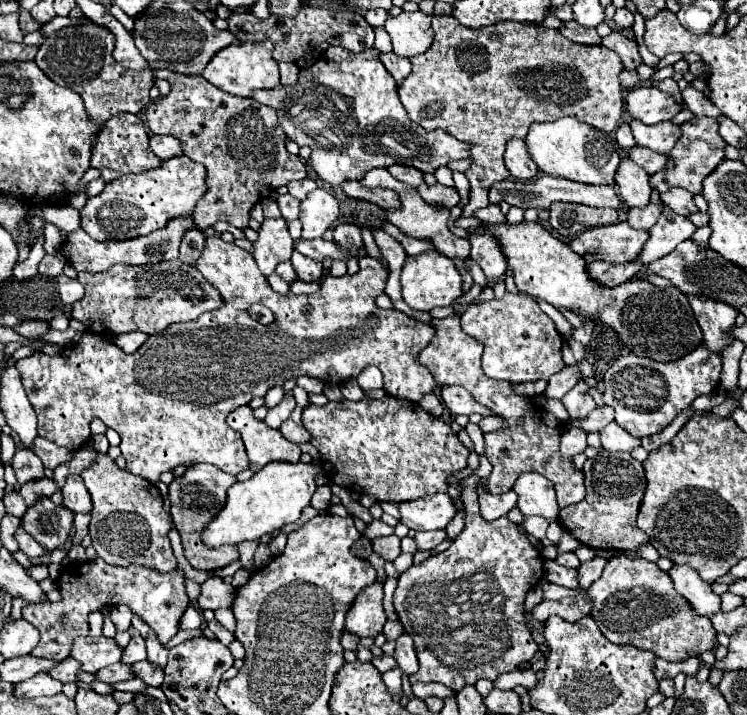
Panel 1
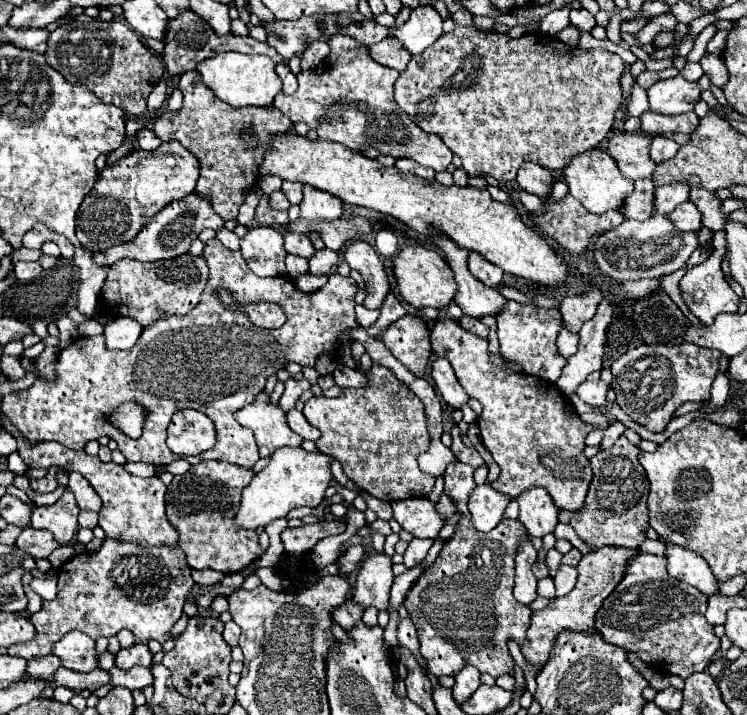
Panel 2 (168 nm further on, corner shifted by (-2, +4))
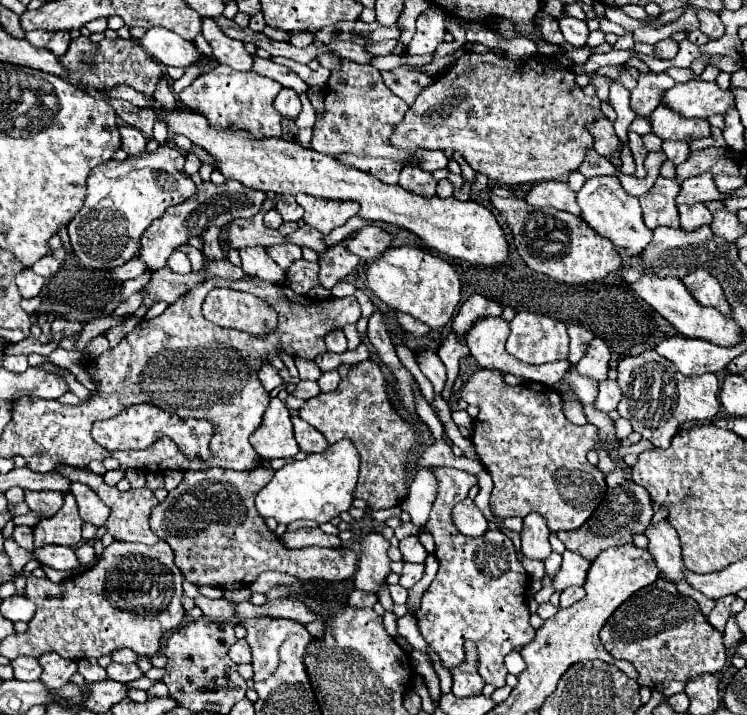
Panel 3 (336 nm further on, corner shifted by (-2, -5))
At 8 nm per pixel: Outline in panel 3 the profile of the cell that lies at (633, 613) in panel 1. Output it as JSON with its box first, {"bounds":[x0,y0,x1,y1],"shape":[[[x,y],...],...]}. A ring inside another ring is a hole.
{"bounds":[599,577,725,697],"shape":[[[661,577],[651,585],[633,595],[607,619],[599,639],[607,653],[615,659],[629,661],[639,677],[637,683],[651,691],[659,691],[665,697],[681,693],[689,677],[701,673],[719,673],[725,663],[725,645],[723,637],[707,637],[705,619],[697,609],[697,601],[681,595],[673,589],[673,583],[663,581]]]}

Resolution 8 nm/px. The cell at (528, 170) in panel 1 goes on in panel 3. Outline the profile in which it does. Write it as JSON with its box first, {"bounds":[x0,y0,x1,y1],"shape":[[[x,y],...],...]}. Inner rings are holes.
{"bounds":[527,181,581,217],"shape":[[[543,181],[529,189],[527,203],[533,207],[553,207],[553,209],[567,211],[567,213],[581,217],[581,209],[579,209],[575,197],[577,197],[577,193],[571,191],[571,187],[567,183]]]}

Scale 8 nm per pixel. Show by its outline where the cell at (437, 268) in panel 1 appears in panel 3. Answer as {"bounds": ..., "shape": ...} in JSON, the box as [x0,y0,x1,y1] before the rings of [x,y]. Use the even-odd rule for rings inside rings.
{"bounds":[367,247,461,329],"shape":[[[391,247],[367,269],[367,285],[373,295],[395,311],[421,319],[431,329],[447,325],[461,299],[461,281],[451,263],[417,247]]]}

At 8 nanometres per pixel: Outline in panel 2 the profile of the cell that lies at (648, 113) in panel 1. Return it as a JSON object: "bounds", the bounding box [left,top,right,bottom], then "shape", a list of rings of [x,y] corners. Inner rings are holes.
{"bounds":[649,76,701,114],"shape":[[[681,76],[655,82],[649,90],[649,106],[657,114],[683,114],[691,112],[701,90],[697,82],[687,82]]]}

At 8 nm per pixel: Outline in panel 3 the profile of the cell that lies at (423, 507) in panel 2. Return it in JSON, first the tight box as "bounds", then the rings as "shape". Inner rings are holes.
{"bounds":[399,535,427,563],"shape":[[[415,535],[399,541],[399,551],[401,551],[405,563],[425,563],[425,559],[427,559],[427,551],[423,549],[423,545],[419,543],[419,537],[415,537]]]}

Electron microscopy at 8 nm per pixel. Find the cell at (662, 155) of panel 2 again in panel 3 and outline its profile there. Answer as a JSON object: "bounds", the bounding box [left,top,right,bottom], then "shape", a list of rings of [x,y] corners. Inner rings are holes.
{"bounds":[663,141,691,165],"shape":[[[663,141],[663,151],[667,153],[667,159],[675,165],[687,161],[687,157],[691,155],[687,141]]]}

